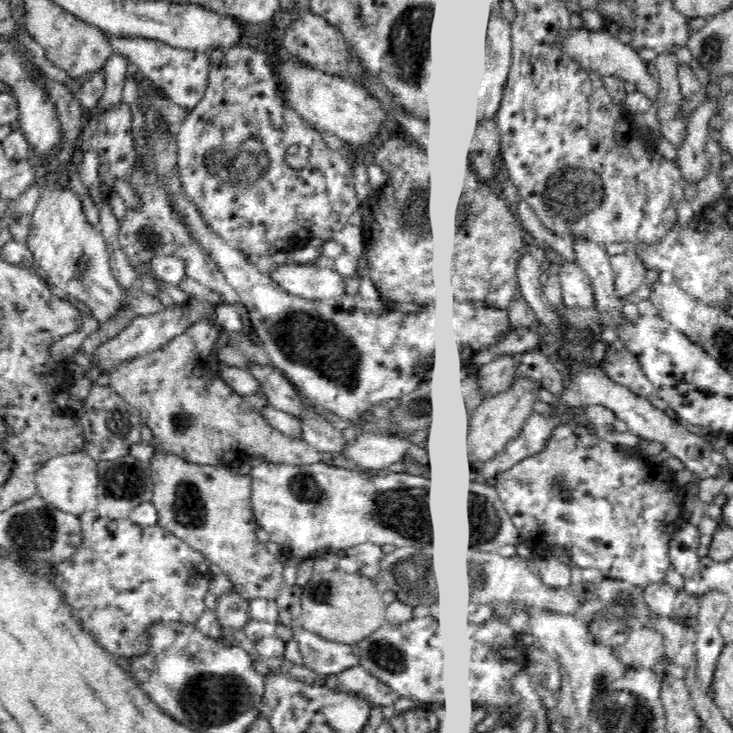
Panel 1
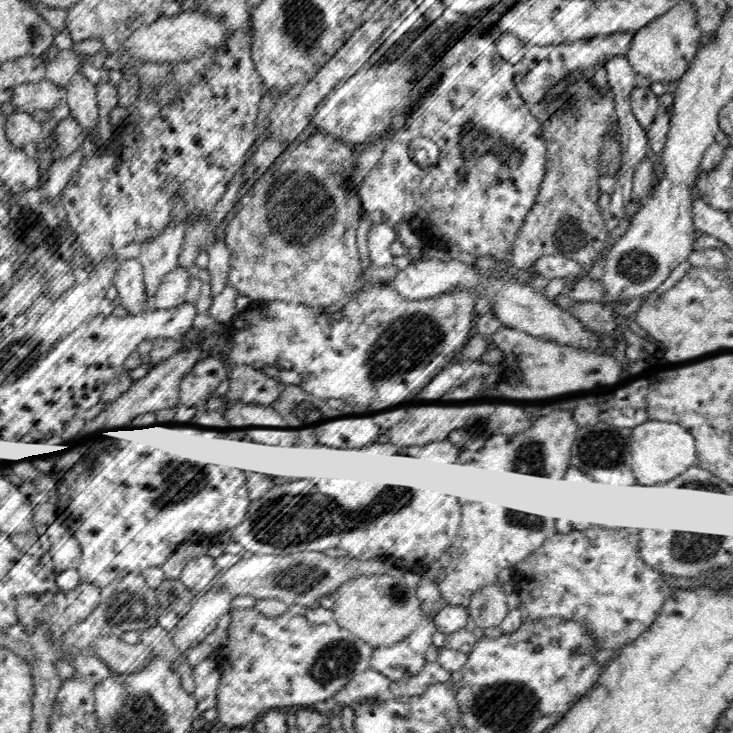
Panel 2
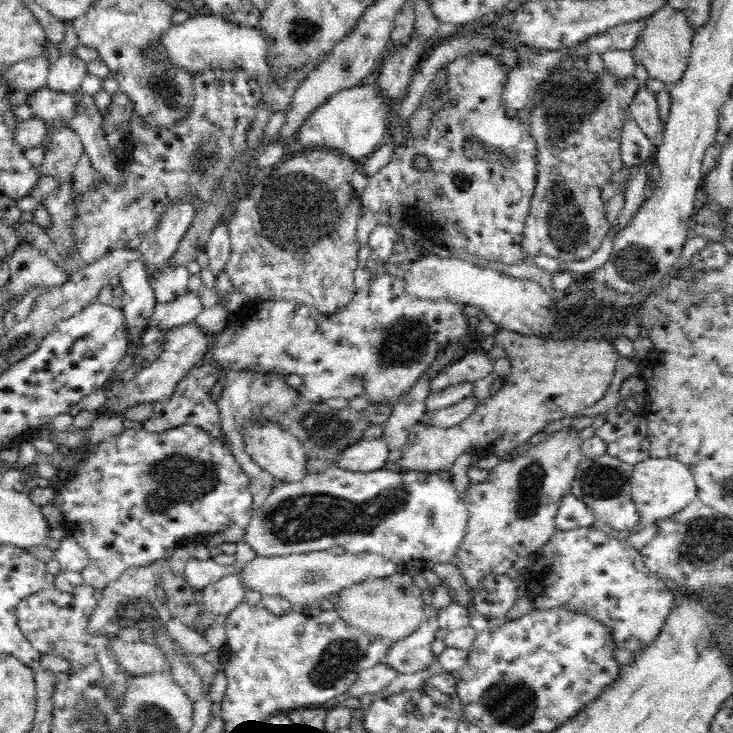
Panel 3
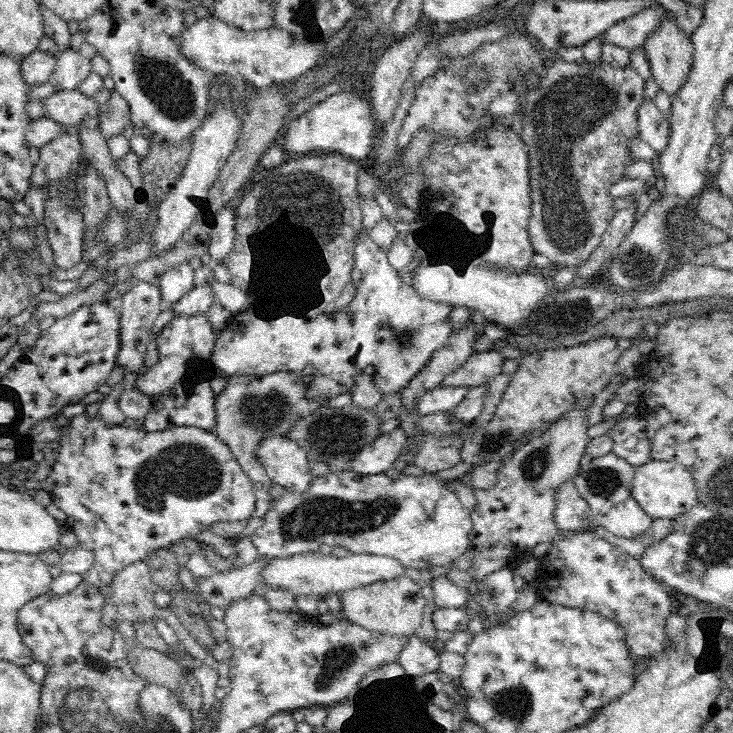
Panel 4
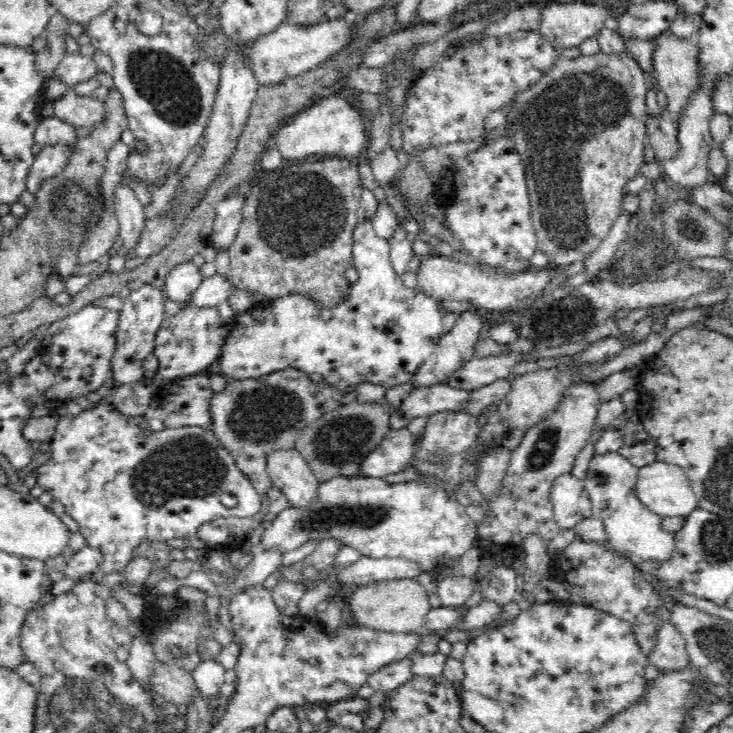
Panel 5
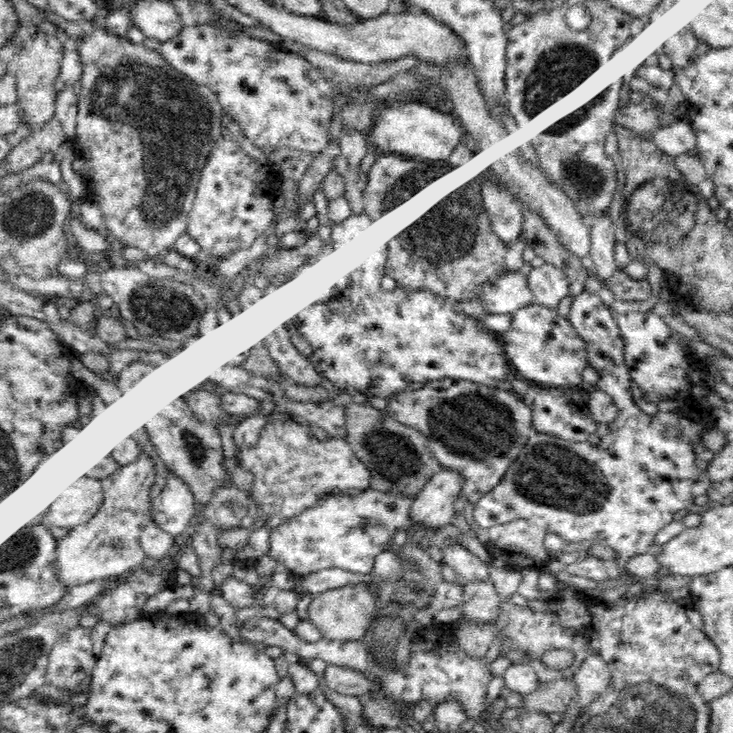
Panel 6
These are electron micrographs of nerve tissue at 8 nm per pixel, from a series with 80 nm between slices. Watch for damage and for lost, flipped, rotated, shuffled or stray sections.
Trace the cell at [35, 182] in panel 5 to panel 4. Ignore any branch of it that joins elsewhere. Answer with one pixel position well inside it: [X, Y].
[56, 161]

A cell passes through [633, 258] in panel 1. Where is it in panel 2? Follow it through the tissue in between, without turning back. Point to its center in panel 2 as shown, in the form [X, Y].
[129, 284]

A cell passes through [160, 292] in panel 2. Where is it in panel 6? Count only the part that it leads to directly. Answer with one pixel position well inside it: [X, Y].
[547, 285]

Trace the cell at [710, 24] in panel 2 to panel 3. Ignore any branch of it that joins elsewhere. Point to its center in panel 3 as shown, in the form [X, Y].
[697, 8]

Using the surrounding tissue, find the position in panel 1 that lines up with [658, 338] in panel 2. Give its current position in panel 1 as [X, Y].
[63, 339]

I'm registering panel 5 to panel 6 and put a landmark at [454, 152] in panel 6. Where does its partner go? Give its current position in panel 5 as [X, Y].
[274, 157]

